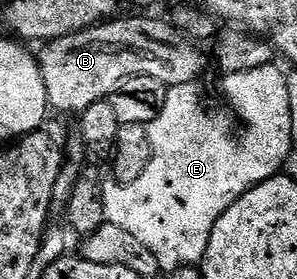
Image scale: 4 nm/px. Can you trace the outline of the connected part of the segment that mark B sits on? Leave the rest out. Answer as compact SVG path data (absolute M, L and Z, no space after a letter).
M125 17L122 21L110 19L99 25L92 25L78 33L60 37L48 42L39 53L39 64L43 77L43 87L47 89L47 99L54 110L61 113L80 115L91 103L104 101L113 88L131 75L151 75L166 87L187 85L196 82L197 75L205 67L205 57L192 45L190 38L180 29L174 29L168 20L156 21L153 17Z

